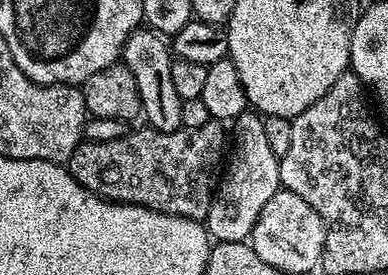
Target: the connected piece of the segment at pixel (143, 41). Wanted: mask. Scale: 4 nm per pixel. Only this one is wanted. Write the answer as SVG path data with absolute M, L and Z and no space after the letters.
M150 29L135 30L123 46L121 62L129 69L129 73L133 73L133 81L137 81L137 93L141 93L142 118L147 118L146 122L157 131L178 131L183 127L181 105L184 99L177 97L177 89L173 85L172 58L168 40Z

